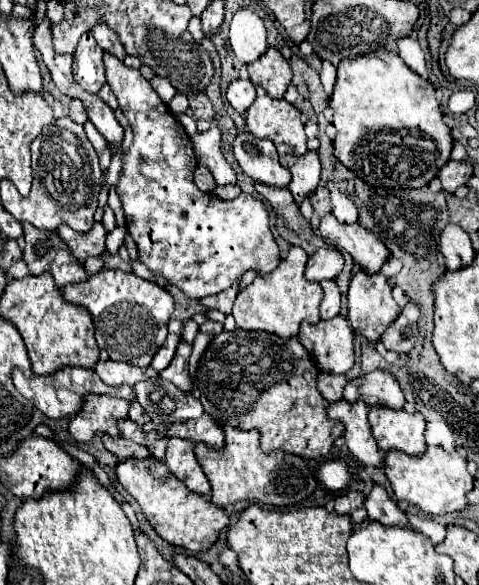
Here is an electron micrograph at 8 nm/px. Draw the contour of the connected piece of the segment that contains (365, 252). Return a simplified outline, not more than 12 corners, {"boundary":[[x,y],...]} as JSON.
{"boundary":[[321,218],[325,240],[347,250],[369,274],[389,258],[385,244],[359,222]]}

